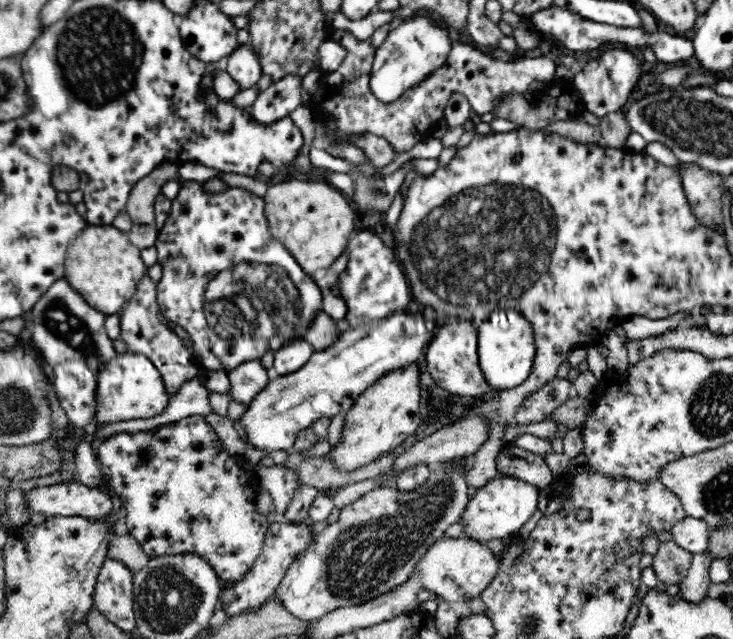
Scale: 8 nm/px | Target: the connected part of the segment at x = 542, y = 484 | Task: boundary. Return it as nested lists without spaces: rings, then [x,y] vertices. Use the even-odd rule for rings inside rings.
[[[516,445],[504,446],[496,456],[496,468],[500,475],[510,475],[543,489],[552,481],[551,471],[544,458]]]

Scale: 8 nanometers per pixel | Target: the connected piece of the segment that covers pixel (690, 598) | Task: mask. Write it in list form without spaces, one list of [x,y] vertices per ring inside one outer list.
[[[706,551],[694,554],[688,574],[679,583],[680,595],[690,603],[699,603],[707,596],[708,587],[711,584],[709,578],[710,564],[714,558]]]

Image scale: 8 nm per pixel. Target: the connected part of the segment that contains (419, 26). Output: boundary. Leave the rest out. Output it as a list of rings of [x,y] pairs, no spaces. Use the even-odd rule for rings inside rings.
[[[412,13],[396,28],[391,28],[386,40],[376,49],[369,80],[372,93],[385,104],[396,102],[404,92],[418,86],[434,70],[444,66],[452,48],[452,38],[446,28],[436,26],[429,16]]]

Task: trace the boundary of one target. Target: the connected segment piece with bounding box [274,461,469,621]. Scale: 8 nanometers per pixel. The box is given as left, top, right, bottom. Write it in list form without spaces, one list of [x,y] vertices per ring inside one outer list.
[[[440,461],[429,469],[428,478],[419,489],[402,491],[395,486],[374,487],[340,510],[338,521],[324,528],[310,547],[289,566],[274,600],[281,602],[296,618],[314,621],[337,608],[371,601],[406,583],[415,570],[414,564],[430,546],[443,538],[450,526],[461,520],[469,501],[468,484],[462,467],[456,469],[450,465],[450,461]]]

